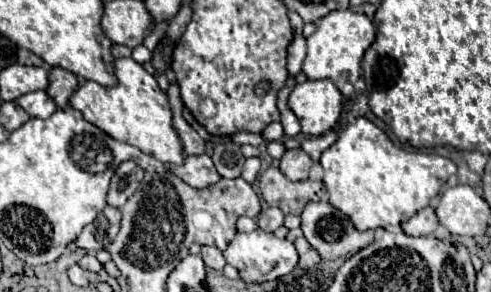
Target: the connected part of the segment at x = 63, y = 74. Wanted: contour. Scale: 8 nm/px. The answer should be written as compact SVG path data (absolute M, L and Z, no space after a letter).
M49 68L49 86L47 94L55 100L59 108L69 108L69 96L73 94L73 88L77 88L77 76L65 68Z

